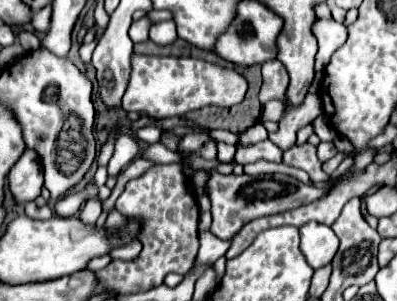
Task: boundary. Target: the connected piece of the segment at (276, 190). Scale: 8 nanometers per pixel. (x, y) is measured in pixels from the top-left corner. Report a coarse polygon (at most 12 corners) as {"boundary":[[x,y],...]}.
{"boundary":[[207,173],[211,233],[247,221],[327,193],[289,175]]}

